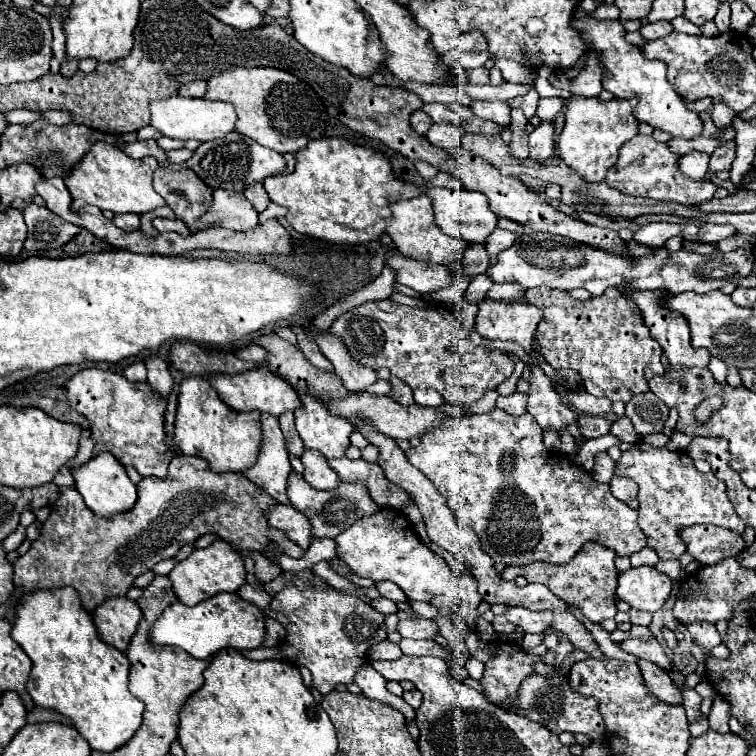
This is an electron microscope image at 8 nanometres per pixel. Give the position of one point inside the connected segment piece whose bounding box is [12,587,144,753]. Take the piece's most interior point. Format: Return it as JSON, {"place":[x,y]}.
{"place":[74,672]}

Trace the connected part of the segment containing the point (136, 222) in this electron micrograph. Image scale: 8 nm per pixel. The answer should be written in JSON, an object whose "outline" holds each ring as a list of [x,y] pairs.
{"outline":[[[132,213],[114,215],[112,223],[114,223],[118,229],[124,229],[124,231],[136,231],[136,229],[140,229],[140,217],[138,217],[138,215],[132,215]]]}

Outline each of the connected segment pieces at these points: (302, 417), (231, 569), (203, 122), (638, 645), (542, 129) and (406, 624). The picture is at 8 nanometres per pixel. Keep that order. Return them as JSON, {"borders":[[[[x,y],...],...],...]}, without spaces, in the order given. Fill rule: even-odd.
{"borders":[[[[300,395],[300,401],[302,407],[294,411],[294,417],[304,447],[320,451],[326,459],[342,457],[350,445],[352,423],[330,413],[328,405],[312,395]]],[[[214,541],[210,543],[206,549],[196,549],[190,553],[188,559],[184,559],[182,563],[178,563],[170,575],[172,585],[174,585],[174,593],[178,595],[178,599],[184,605],[196,605],[200,601],[206,601],[208,597],[228,591],[228,593],[236,593],[238,587],[244,585],[244,577],[246,577],[246,569],[244,569],[244,561],[242,557],[226,543],[226,541]]],[[[168,97],[162,101],[150,103],[150,125],[156,127],[162,135],[172,139],[198,139],[198,141],[212,141],[226,137],[230,131],[234,131],[236,123],[236,111],[230,103],[224,101],[208,101],[208,99],[190,99],[190,97]]],[[[640,637],[640,639],[626,639],[620,643],[620,647],[640,659],[648,659],[654,665],[658,665],[664,671],[672,671],[672,661],[670,657],[664,653],[662,645],[654,639],[654,637]]],[[[542,121],[530,133],[530,157],[536,161],[544,161],[554,153],[554,149],[556,149],[554,121]]],[[[404,619],[398,623],[398,633],[410,639],[434,639],[438,633],[438,625],[432,619]]]]}

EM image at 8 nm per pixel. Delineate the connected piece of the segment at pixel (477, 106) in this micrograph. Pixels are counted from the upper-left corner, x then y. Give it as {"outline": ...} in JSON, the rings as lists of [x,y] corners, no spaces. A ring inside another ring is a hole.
{"outline":[[[472,101],[472,111],[494,123],[510,123],[510,107],[504,101]]]}

